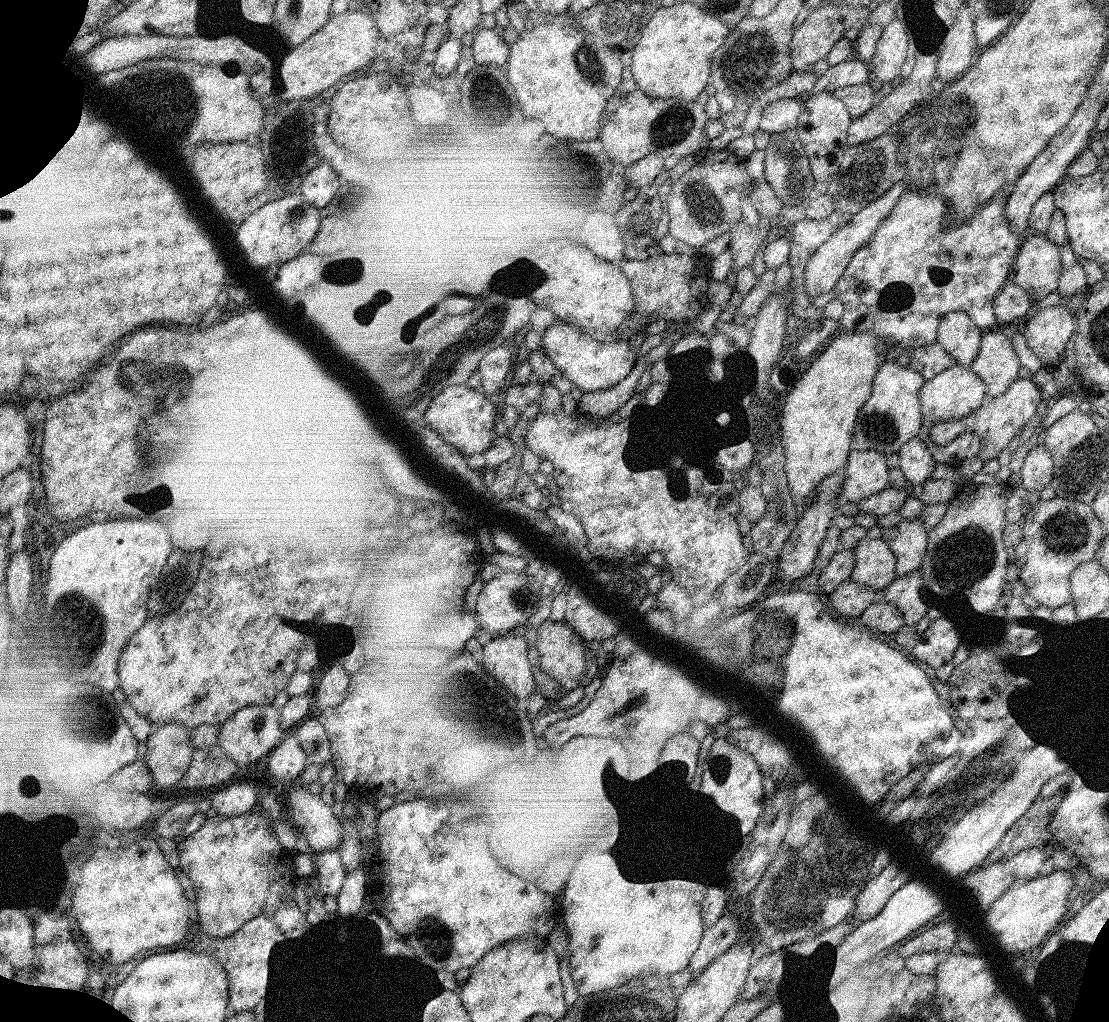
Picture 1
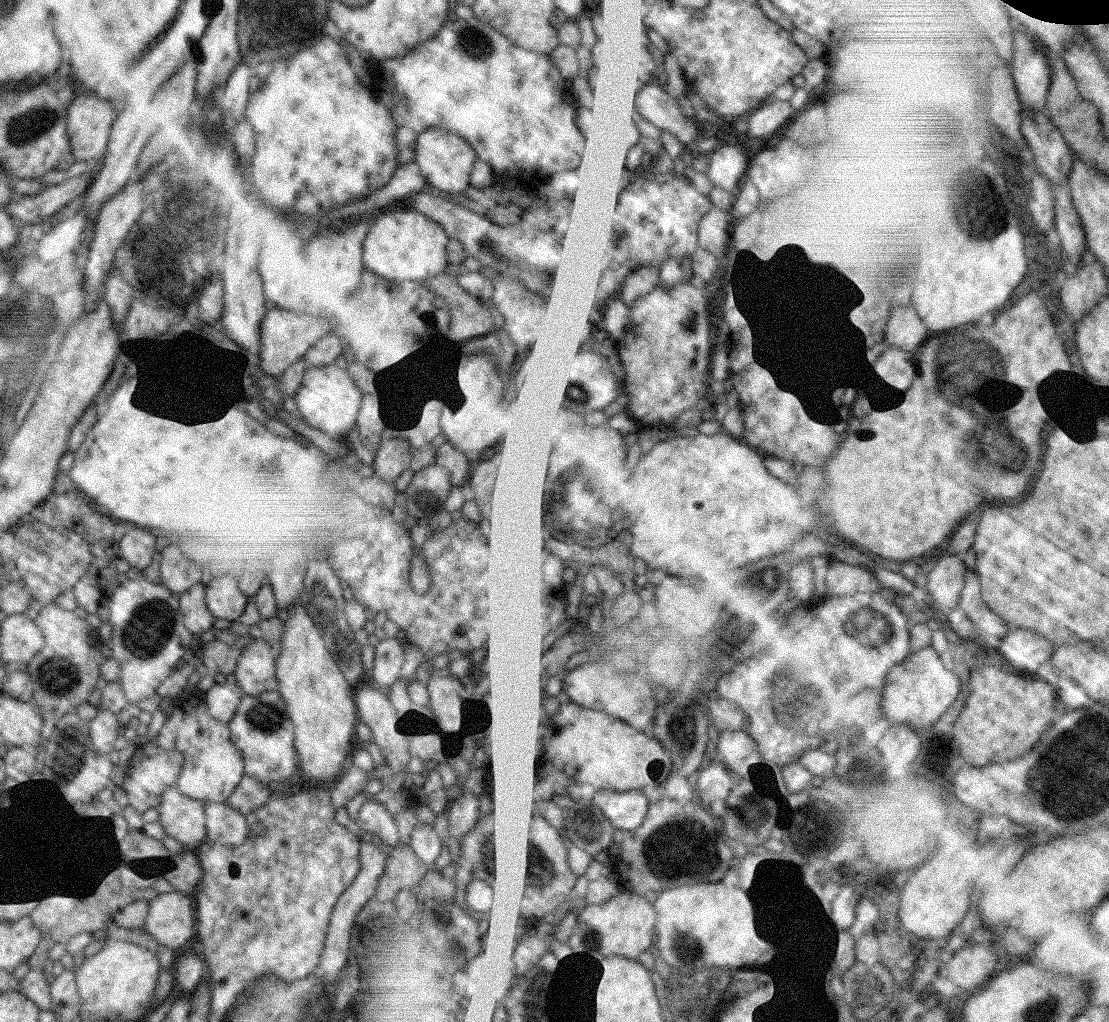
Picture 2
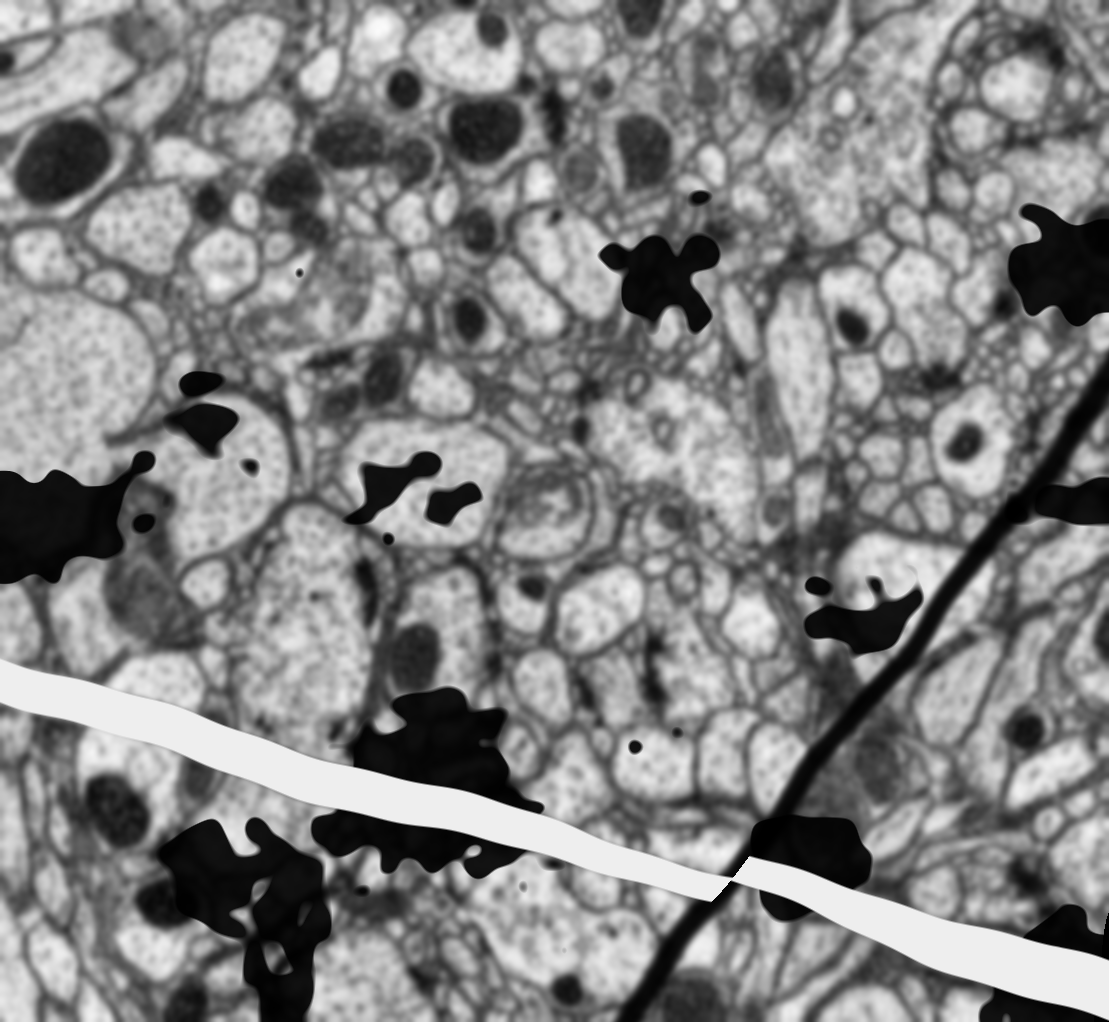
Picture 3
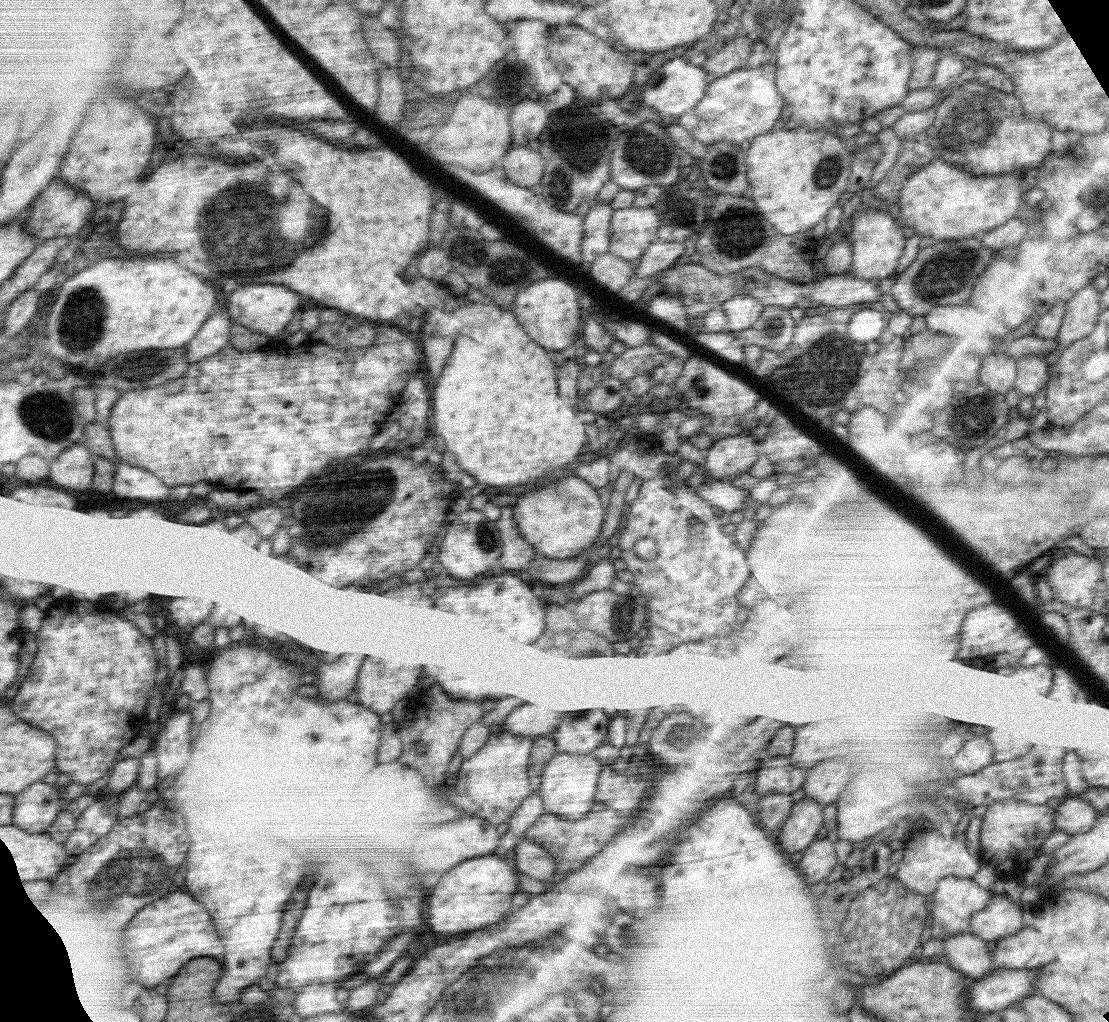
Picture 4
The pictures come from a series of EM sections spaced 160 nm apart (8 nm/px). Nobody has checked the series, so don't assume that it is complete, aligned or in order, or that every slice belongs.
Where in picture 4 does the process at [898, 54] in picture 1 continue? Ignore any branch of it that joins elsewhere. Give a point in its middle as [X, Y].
[1081, 311]

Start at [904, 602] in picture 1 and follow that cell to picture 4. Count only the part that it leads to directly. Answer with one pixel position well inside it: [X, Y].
[805, 818]

